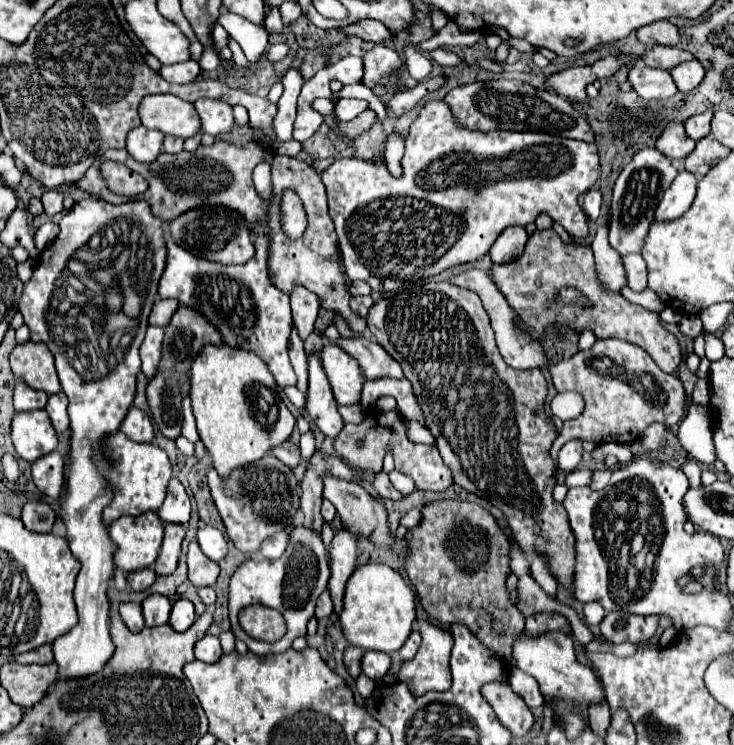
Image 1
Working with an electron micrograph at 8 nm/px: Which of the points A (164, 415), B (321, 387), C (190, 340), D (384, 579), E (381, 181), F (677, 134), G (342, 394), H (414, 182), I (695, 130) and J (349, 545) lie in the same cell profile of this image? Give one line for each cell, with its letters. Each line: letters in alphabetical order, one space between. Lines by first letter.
A C
B
D
E H
F
G
I
J

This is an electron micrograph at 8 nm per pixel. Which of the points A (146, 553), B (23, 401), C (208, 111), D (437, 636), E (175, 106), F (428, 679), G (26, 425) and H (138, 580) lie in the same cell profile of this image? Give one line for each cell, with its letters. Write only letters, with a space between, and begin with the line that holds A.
A
B
C
D F
E
G
H

